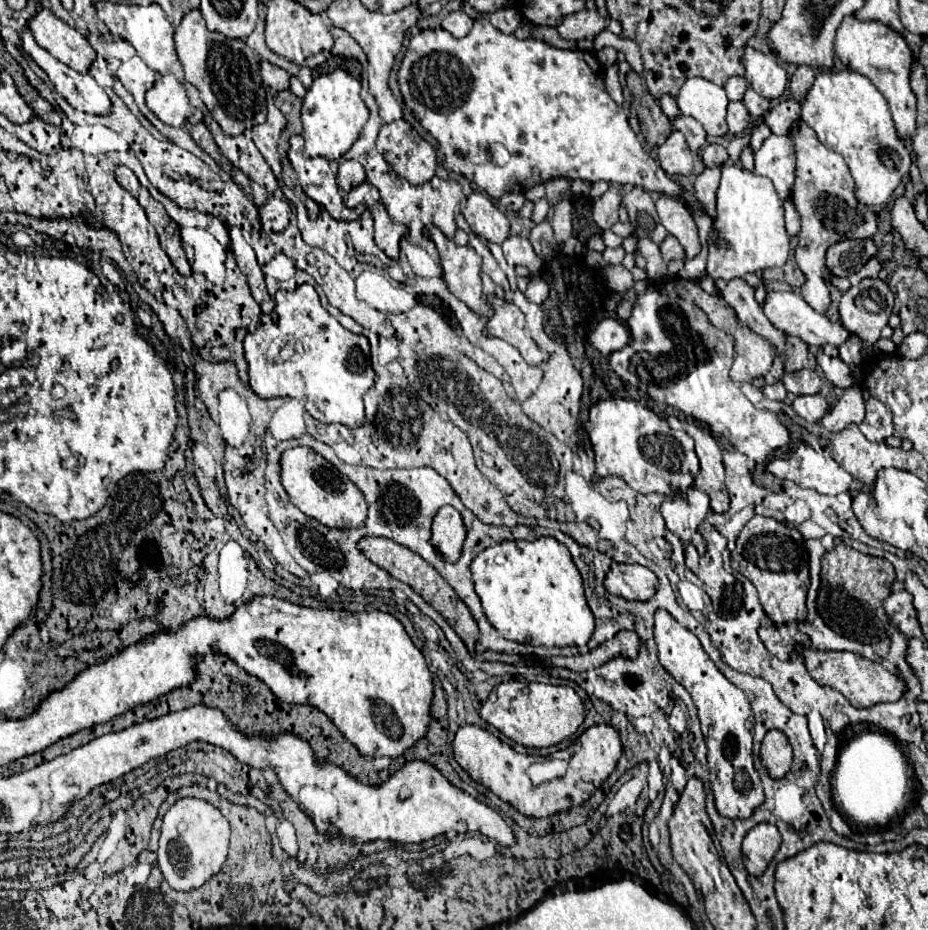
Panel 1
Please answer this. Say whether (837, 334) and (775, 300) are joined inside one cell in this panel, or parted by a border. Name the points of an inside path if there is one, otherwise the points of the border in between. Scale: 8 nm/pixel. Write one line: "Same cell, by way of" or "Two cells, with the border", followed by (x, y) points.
Same cell, by way of (808, 316)

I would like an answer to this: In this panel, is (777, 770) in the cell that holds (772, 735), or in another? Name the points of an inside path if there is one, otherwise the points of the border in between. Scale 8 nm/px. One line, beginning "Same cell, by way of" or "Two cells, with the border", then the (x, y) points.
Same cell, by way of (769, 754)

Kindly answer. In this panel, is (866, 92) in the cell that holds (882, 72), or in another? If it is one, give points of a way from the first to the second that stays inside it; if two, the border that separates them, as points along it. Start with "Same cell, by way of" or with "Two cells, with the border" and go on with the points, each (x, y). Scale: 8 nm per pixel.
Two cells, with the border (847, 68), (858, 71), (858, 73), (868, 77), (878, 88), (878, 91), (882, 93), (884, 99), (888, 102), (896, 133), (903, 140)

